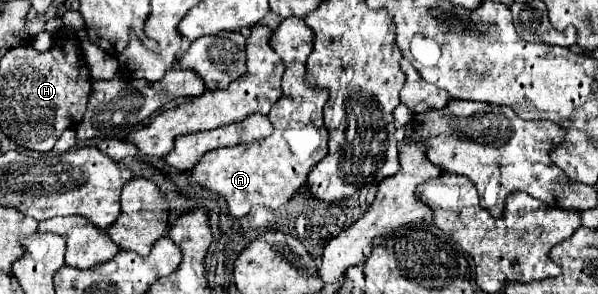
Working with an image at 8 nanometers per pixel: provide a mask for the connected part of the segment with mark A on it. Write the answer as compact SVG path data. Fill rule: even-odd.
M288 17L274 31L272 47L286 65L282 77L284 95L268 113L274 133L252 143L210 151L190 171L190 181L222 197L230 205L232 217L244 217L256 205L272 209L282 207L306 185L312 167L328 153L328 131L322 121L328 89L318 89L306 83L306 59L312 49L312 31L304 25L304 19Z

